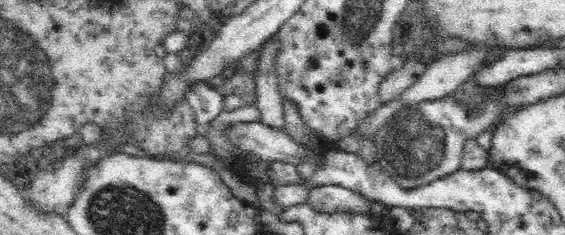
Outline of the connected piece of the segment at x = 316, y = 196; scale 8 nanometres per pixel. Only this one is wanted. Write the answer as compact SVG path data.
M338 185L308 186L307 202L316 207L316 210L360 210L372 212L378 218L384 214L385 205L378 202L365 202L358 193Z

